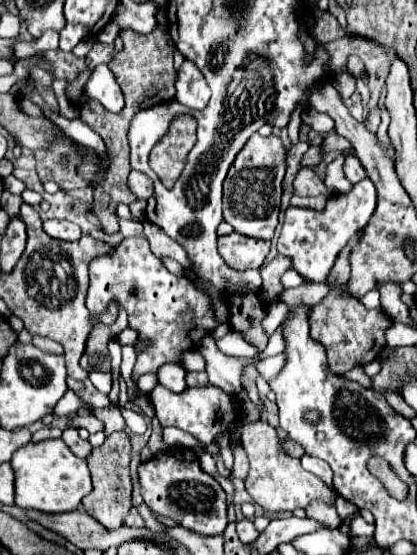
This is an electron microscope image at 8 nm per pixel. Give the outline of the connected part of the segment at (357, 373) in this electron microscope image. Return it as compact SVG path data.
M353 367L344 376L347 379L358 381L363 387L371 387L371 378L364 373L363 367Z

